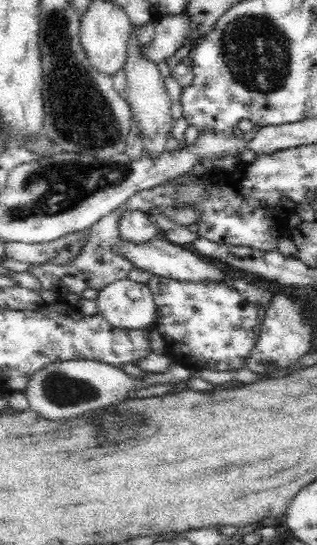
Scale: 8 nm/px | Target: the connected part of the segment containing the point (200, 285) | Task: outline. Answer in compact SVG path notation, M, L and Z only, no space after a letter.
M151 275L147 281L154 301L156 317L152 327L165 341L166 355L175 363L185 365L193 370L235 371L246 369L245 357L254 347L262 322L258 316L258 308L246 301L241 293L234 291L223 281L198 280L178 281L168 277Z

